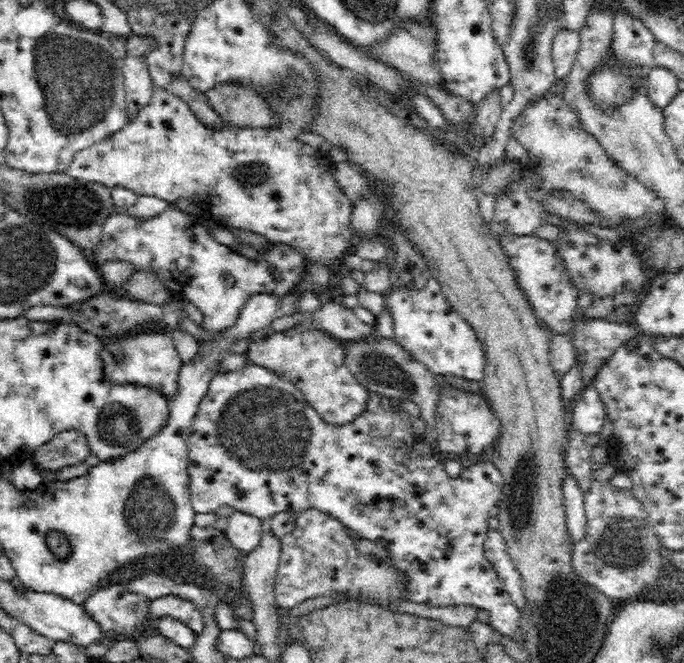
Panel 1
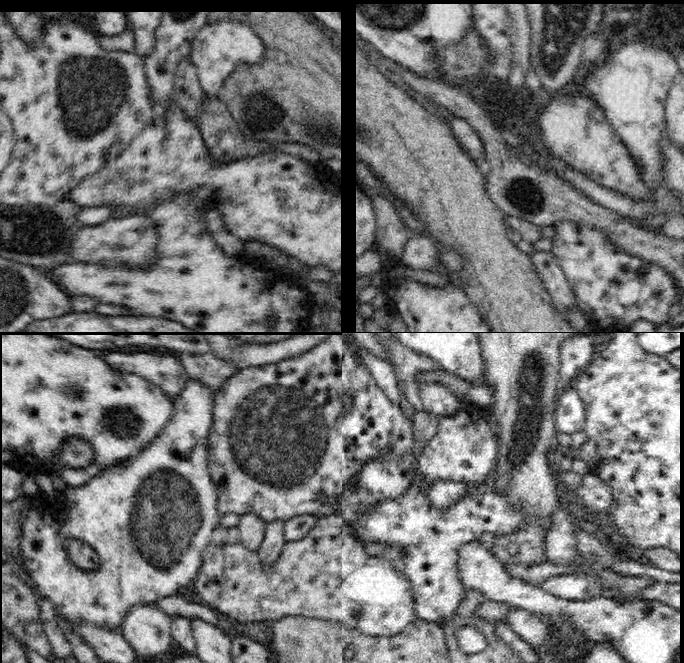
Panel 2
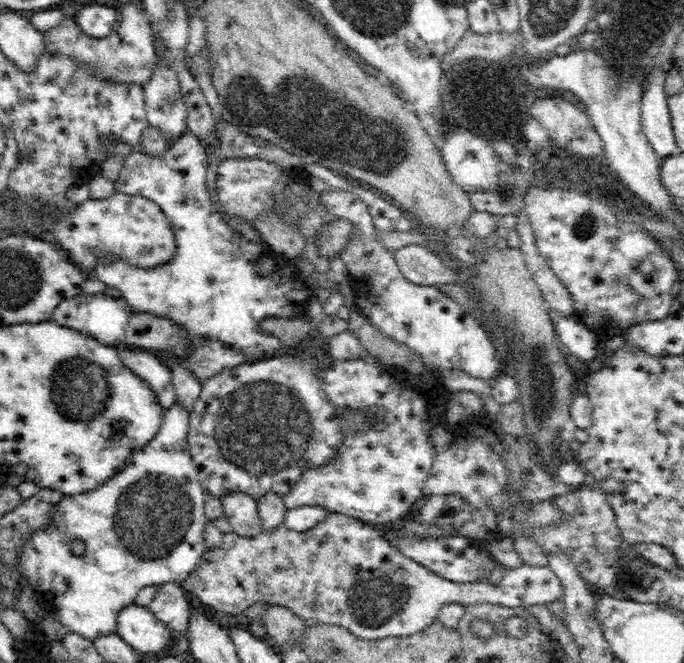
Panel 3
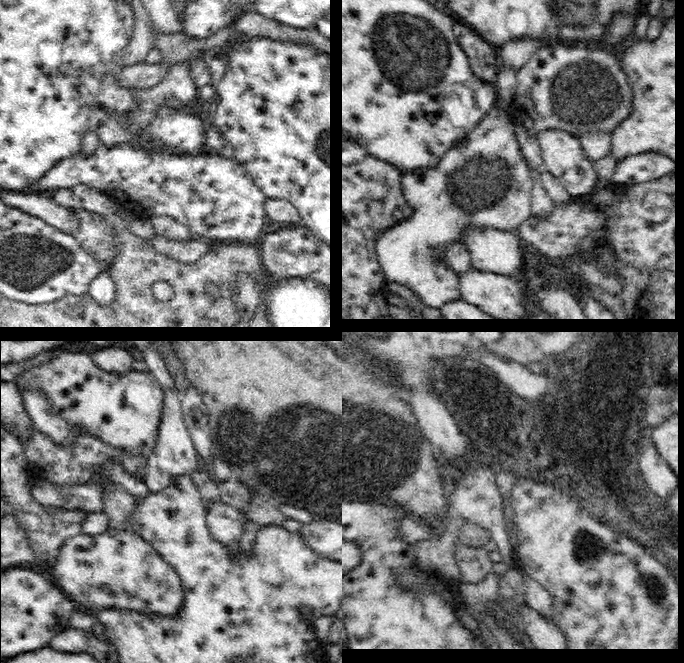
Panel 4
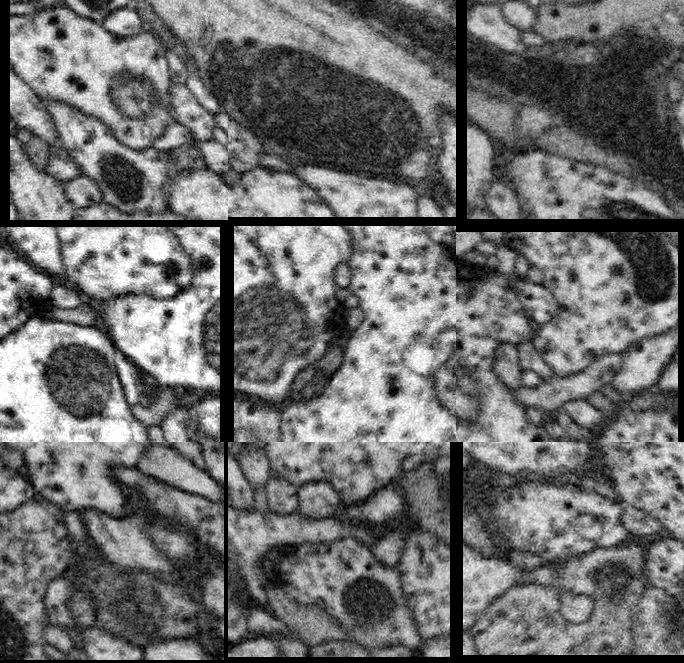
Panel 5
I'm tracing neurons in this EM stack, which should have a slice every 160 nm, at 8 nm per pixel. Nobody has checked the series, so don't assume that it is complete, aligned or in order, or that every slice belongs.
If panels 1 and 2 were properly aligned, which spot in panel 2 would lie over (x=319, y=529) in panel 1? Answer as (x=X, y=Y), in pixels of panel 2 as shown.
(x=321, y=539)

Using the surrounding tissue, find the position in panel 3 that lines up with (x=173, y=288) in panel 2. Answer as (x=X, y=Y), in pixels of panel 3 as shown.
(x=177, y=268)

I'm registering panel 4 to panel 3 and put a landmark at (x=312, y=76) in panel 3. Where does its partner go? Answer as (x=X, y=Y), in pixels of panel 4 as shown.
(x=308, y=418)

